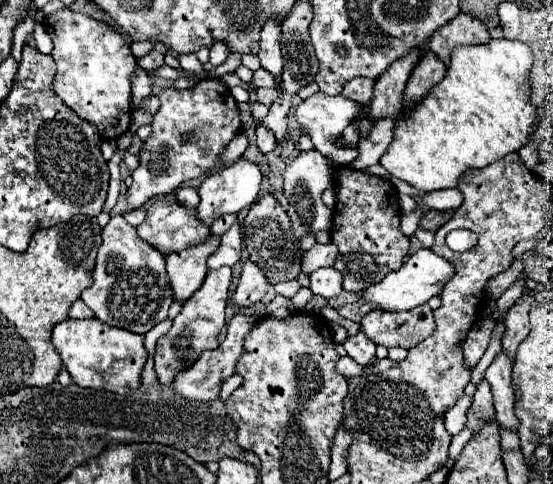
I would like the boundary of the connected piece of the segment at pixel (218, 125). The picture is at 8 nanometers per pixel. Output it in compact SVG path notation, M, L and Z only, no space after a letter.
M220 78L200 80L188 90L164 88L158 98L160 108L152 120L152 134L142 144L140 166L132 172L134 182L128 188L128 204L132 208L142 206L152 196L176 190L180 182L206 176L214 168L220 150L240 130L236 100L230 96L230 88Z

